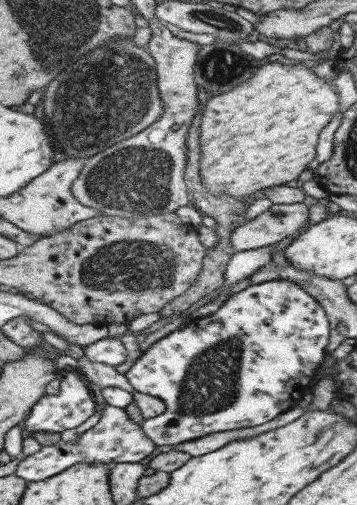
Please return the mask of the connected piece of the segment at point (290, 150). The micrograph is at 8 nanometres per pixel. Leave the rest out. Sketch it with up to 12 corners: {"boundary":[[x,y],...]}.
{"boundary":[[311,63],[203,108],[201,175],[249,201],[297,180],[339,110]]}

